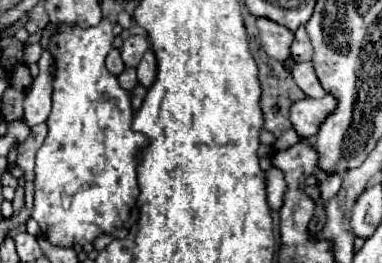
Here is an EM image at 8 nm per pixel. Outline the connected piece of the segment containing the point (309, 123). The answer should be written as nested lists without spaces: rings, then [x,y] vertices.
[[[325,94],[319,100],[315,100],[315,98],[297,100],[289,112],[293,130],[301,138],[313,138],[317,134],[321,122],[335,110],[335,106],[337,106],[337,102],[331,94]]]

